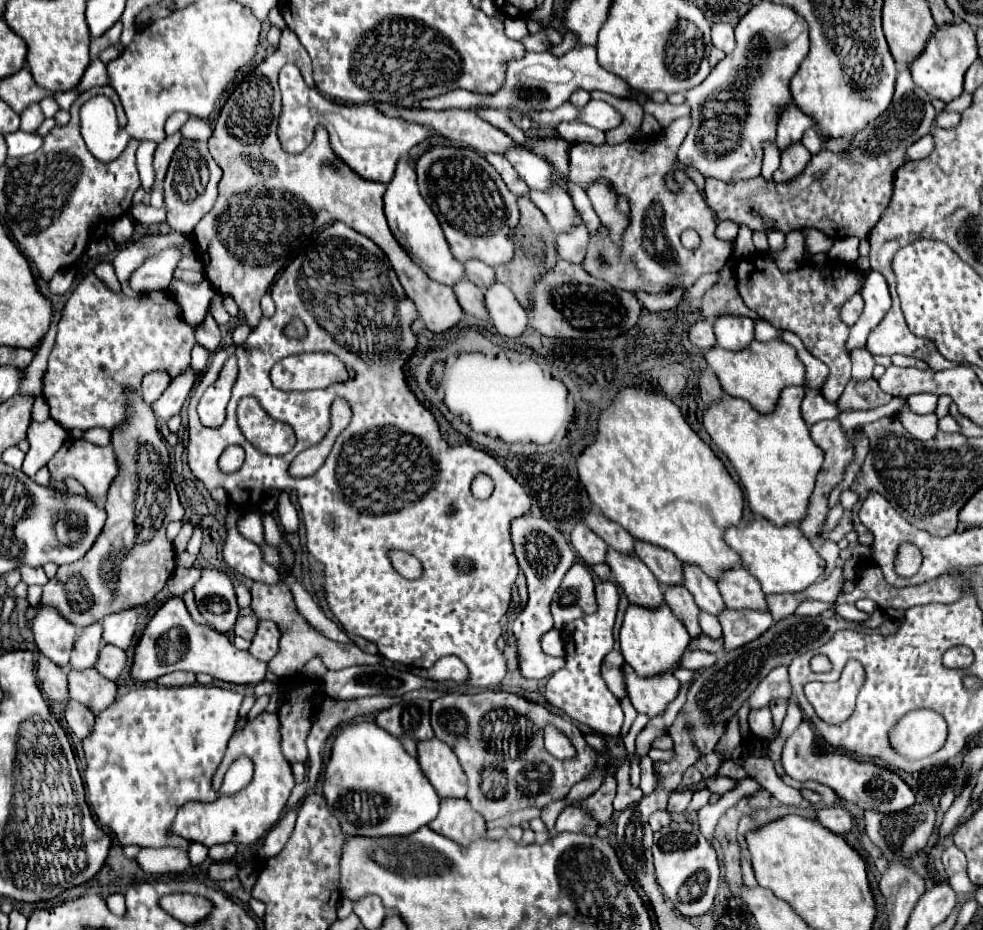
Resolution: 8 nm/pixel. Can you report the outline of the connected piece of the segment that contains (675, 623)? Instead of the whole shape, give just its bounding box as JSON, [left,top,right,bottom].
[619,604,691,676]

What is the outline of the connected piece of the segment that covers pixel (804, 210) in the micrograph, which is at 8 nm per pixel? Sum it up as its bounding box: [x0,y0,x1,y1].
[705,70,937,238]

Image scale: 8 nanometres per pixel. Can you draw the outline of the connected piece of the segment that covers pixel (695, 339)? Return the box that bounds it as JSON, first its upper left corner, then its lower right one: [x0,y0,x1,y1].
[689,320,715,350]

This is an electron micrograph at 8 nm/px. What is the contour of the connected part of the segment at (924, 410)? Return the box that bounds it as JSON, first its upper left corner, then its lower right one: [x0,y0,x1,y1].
[907,394,937,415]

